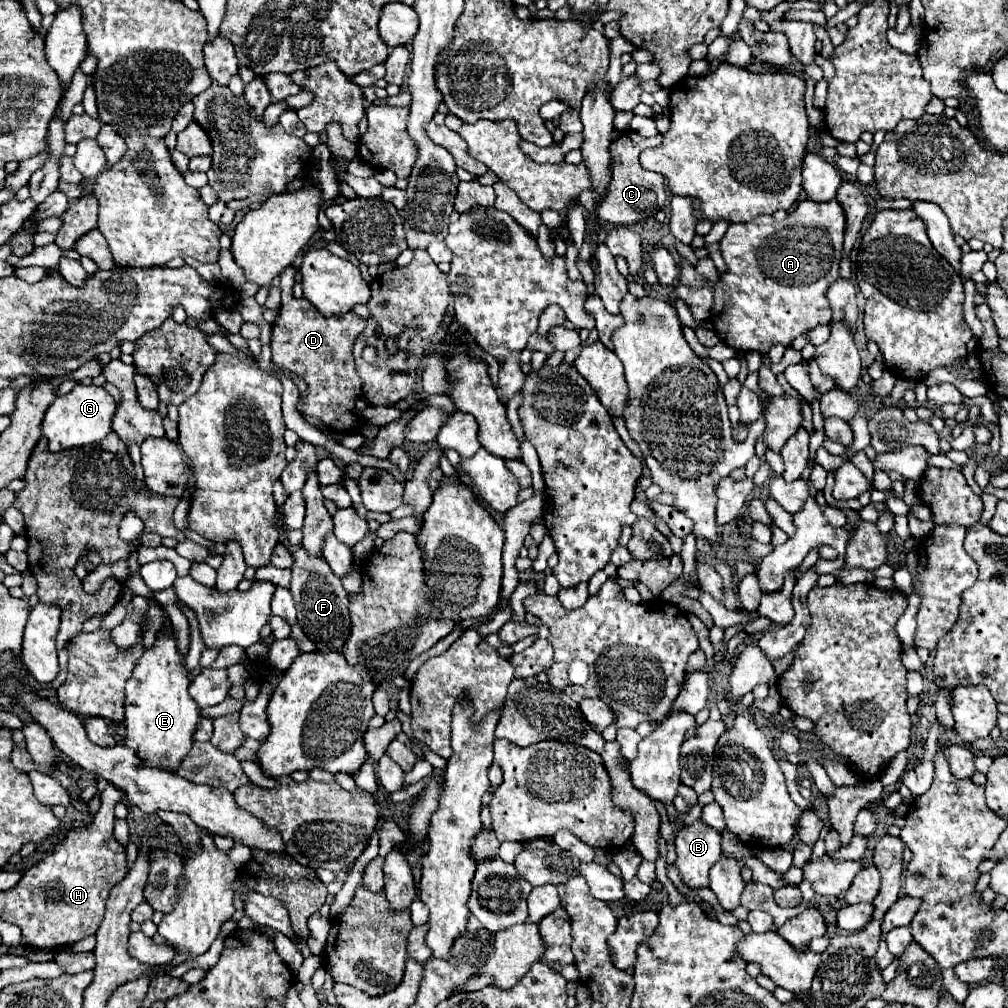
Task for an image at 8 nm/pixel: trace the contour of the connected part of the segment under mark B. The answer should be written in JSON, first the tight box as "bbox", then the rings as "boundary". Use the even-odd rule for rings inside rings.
{"bbox":[674,820,722,890],"boundary":[[[696,820],[678,832],[676,852],[678,858],[674,866],[678,868],[682,882],[692,890],[708,888],[708,870],[722,856],[720,832]]]}

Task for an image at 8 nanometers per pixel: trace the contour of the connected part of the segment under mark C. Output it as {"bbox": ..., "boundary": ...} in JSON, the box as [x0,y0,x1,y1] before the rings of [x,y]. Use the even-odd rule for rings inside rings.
{"bbox":[578,130,668,226],"boundary":[[[626,130],[622,132],[610,146],[612,152],[612,168],[610,168],[610,184],[606,188],[606,194],[598,200],[596,190],[584,190],[578,196],[578,202],[584,206],[586,212],[596,214],[600,220],[616,224],[616,226],[630,226],[636,224],[644,218],[656,216],[658,210],[664,208],[666,198],[668,198],[668,190],[664,186],[664,176],[656,174],[656,172],[648,172],[640,166],[640,152],[646,148],[656,148],[662,144],[662,136],[654,136],[654,138],[644,138],[634,130]]]}

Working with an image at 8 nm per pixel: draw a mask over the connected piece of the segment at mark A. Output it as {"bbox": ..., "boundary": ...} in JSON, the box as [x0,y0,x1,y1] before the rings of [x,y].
{"bbox":[712,200,844,356],"boundary":[[[802,200],[792,212],[788,212],[784,220],[776,220],[774,216],[758,216],[752,222],[730,224],[728,232],[720,240],[726,272],[722,272],[718,282],[714,284],[714,300],[718,300],[716,296],[720,294],[720,300],[728,298],[732,304],[730,308],[724,304],[724,308],[720,310],[714,304],[712,310],[716,332],[720,334],[720,338],[724,338],[722,342],[734,348],[736,352],[756,350],[764,356],[768,354],[772,344],[790,346],[792,340],[800,336],[804,330],[810,330],[818,324],[830,324],[832,310],[826,292],[832,280],[838,280],[844,226],[844,210],[836,200],[820,204],[812,200]]]}

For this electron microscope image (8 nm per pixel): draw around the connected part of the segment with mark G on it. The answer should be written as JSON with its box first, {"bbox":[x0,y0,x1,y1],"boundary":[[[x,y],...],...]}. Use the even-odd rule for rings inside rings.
{"bbox":[42,384,116,452],"boundary":[[[76,384],[68,394],[56,398],[46,410],[42,422],[42,436],[48,438],[48,448],[60,452],[66,448],[78,448],[92,442],[100,442],[112,430],[112,414],[116,410],[114,398],[100,386]]]}

